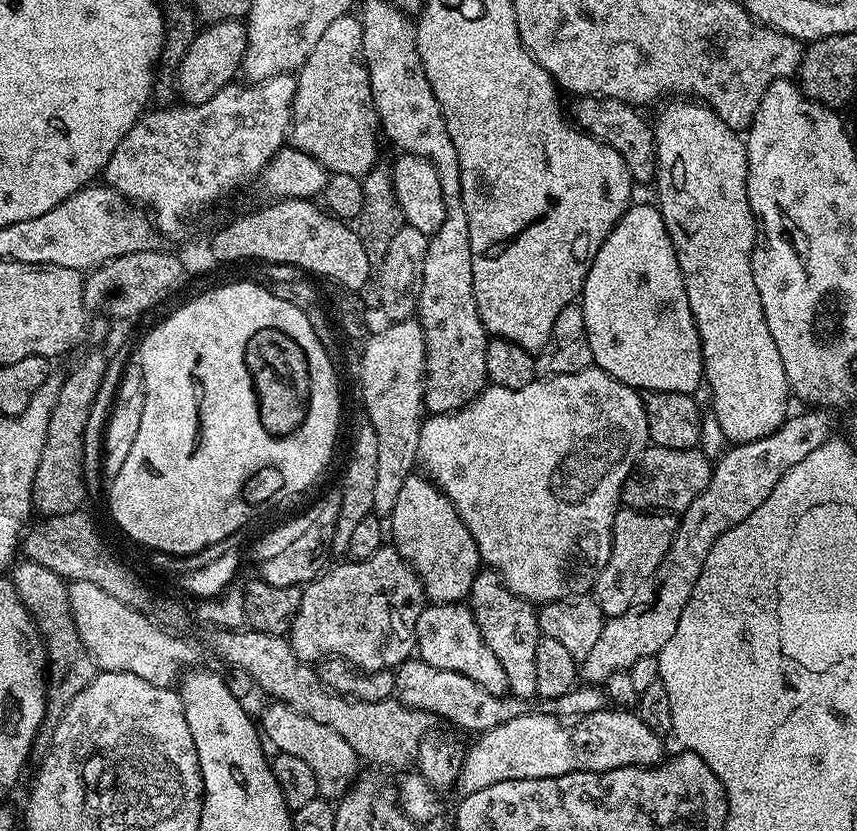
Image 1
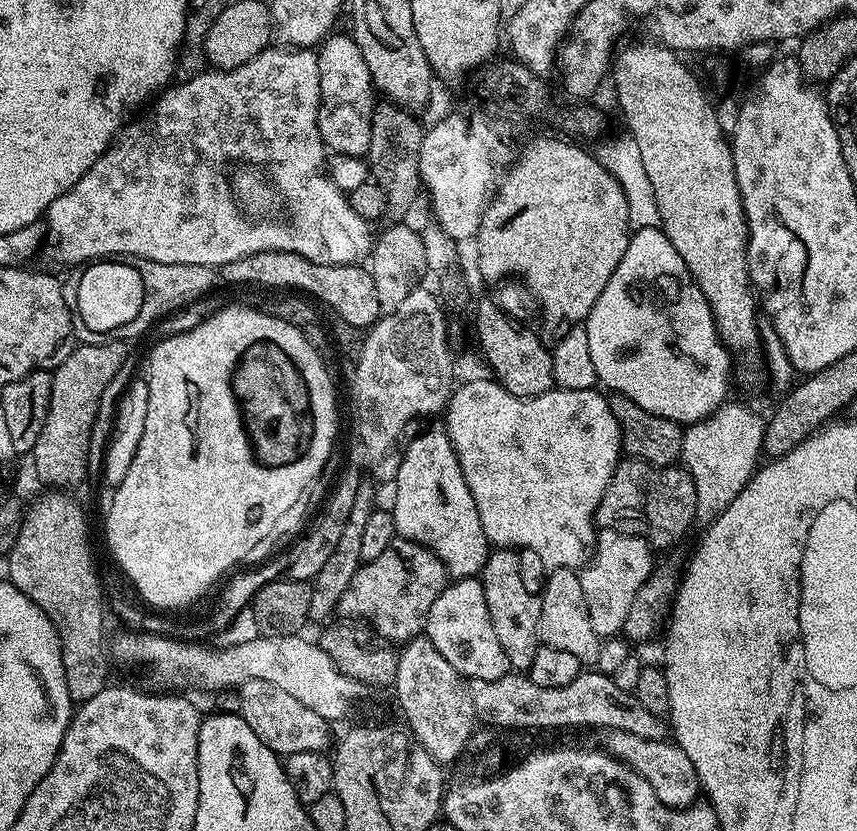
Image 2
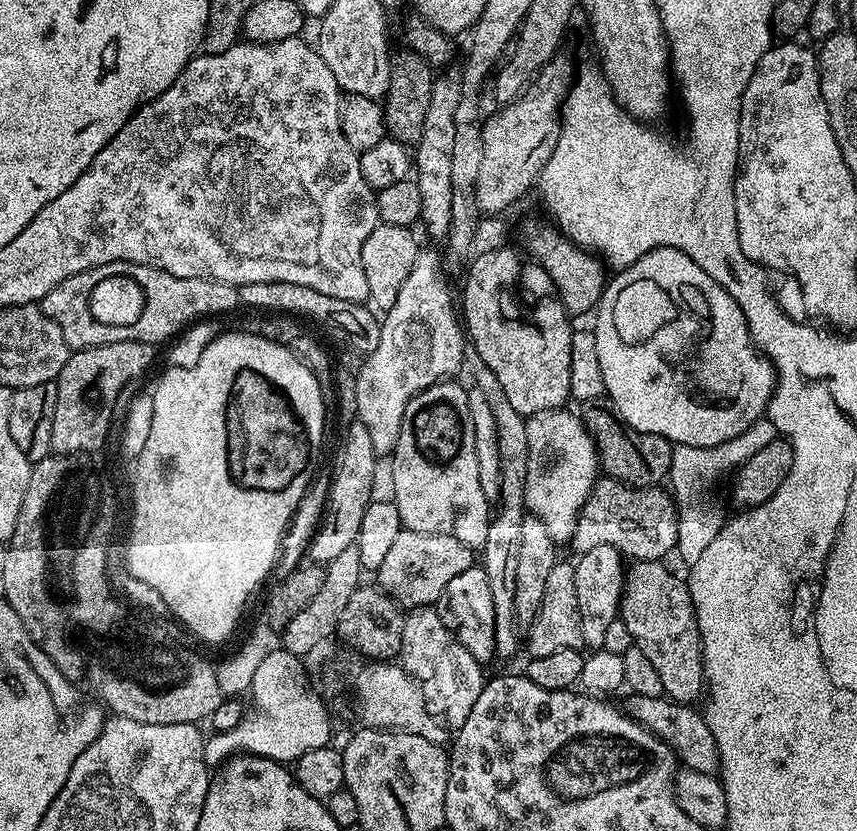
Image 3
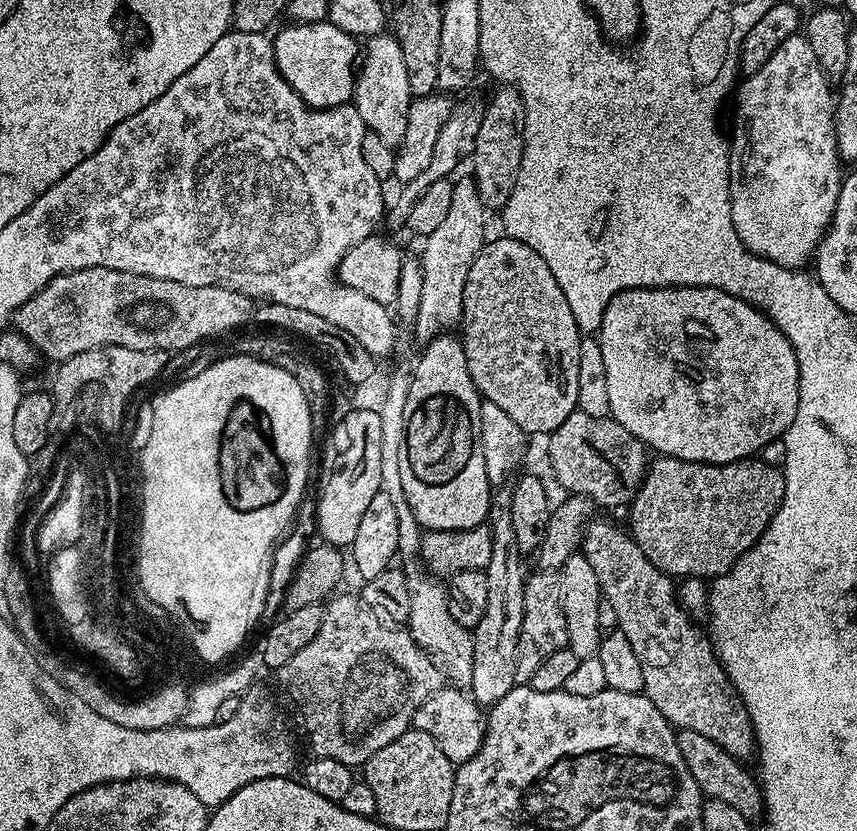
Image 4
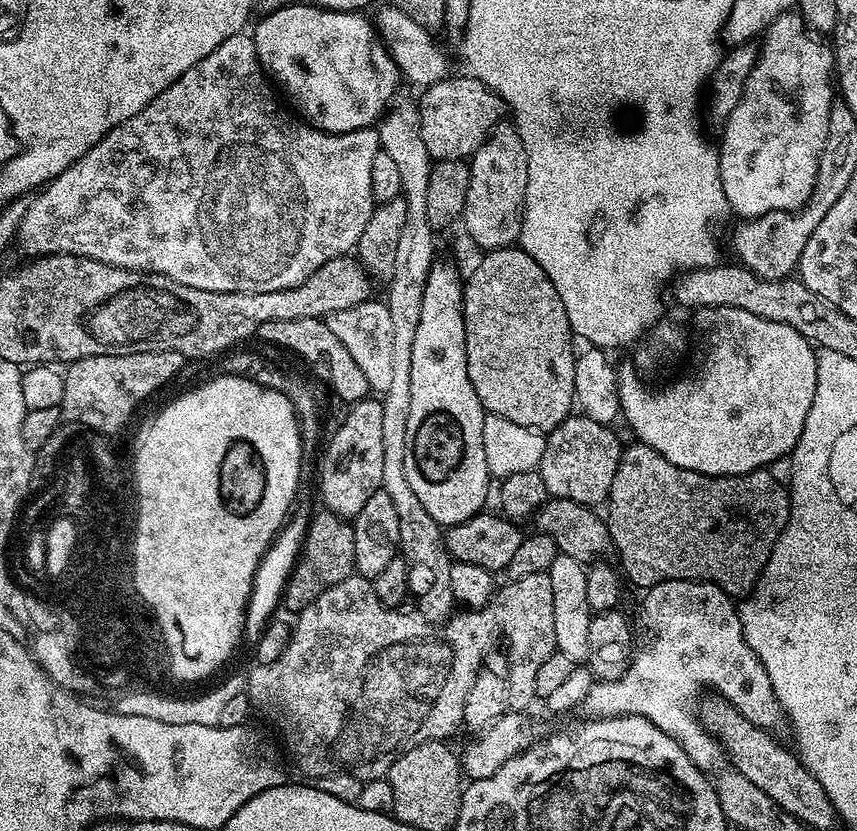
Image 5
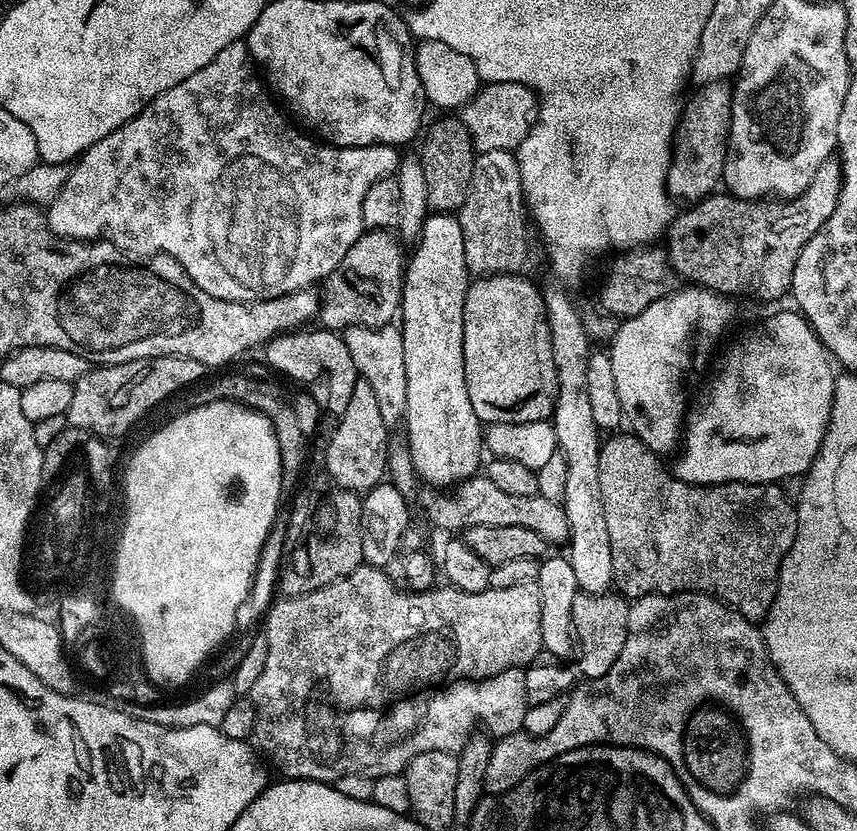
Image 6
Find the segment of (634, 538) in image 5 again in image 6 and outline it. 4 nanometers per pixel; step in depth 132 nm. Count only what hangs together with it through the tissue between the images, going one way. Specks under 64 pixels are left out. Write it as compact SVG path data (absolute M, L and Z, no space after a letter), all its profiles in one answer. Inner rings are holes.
M612 434L612 436L603 441L600 445L600 453L598 454L598 486L600 487L600 497L602 498L602 510L606 510L606 531L610 533L610 555L614 557L614 574L612 575L612 583L615 591L619 595L625 598L635 598L638 596L675 596L677 592L704 592L707 596L713 596L716 600L720 600L723 604L733 608L738 614L742 614L746 619L753 622L760 622L767 617L770 606L774 602L776 597L776 579L780 573L780 567L782 562L786 558L786 554L790 550L790 546L794 544L794 538L796 537L796 531L798 530L798 522L796 521L796 506L793 501L788 500L786 494L783 493L781 485L775 484L743 484L742 482L729 482L728 484L691 484L685 480L680 479L679 476L673 474L671 471L668 472L664 469L664 464L659 455L654 453L645 446L644 441L640 439L639 435L631 434L632 436L616 436L620 434Z

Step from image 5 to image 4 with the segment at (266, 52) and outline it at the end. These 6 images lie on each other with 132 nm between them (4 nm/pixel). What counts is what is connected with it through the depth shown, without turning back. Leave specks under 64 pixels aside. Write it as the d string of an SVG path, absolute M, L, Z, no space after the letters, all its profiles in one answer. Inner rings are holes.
M327 22L318 24L289 23L289 28L281 30L272 40L272 49L282 78L293 88L310 108L337 108L353 99L356 91L358 71L358 40L346 30Z

